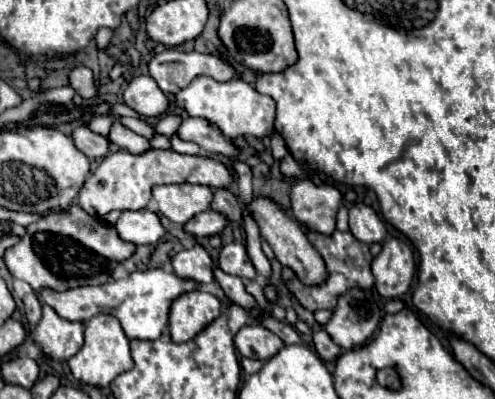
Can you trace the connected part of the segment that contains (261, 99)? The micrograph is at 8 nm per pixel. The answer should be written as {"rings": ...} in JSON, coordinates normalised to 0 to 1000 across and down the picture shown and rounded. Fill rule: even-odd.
{"rings":[[[400,190],[356,236],[356,261],[368,266],[384,291],[416,296],[420,306],[436,311],[461,346],[481,341],[529,346],[554,336],[554,271],[558,271],[554,251],[545,241],[517,231],[517,221],[493,206],[489,195],[440,206],[420,190]]]}

